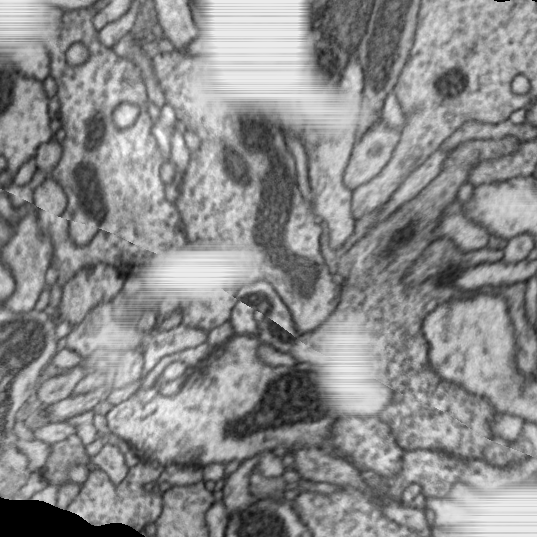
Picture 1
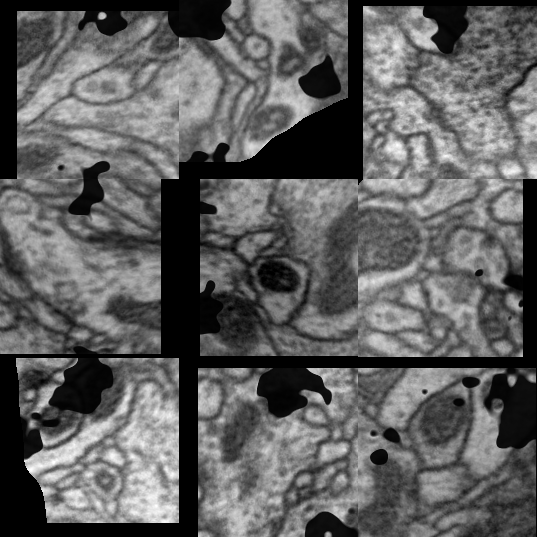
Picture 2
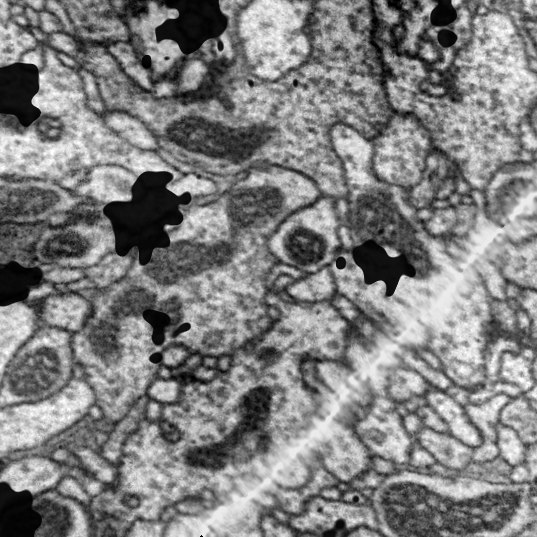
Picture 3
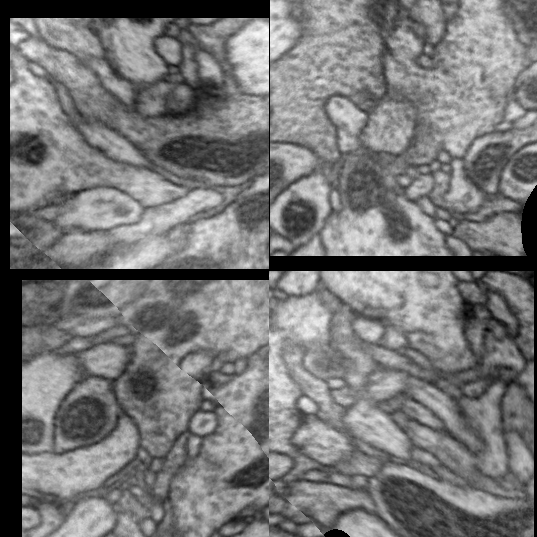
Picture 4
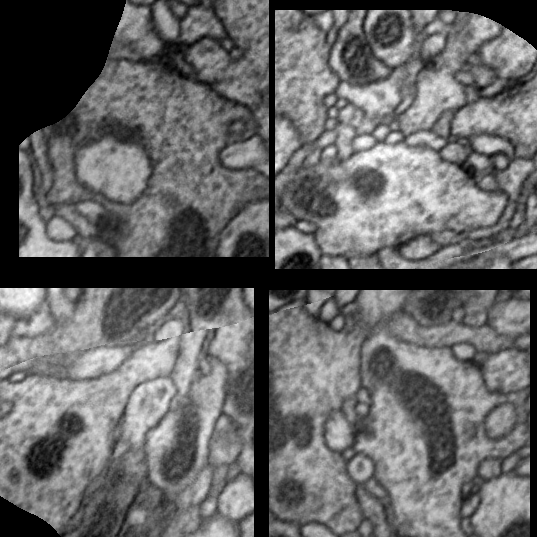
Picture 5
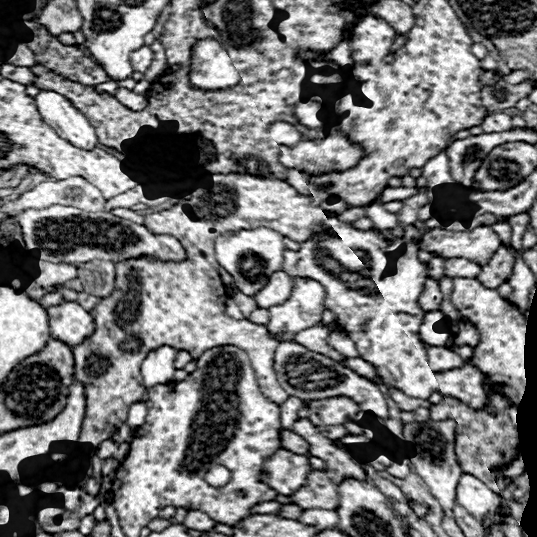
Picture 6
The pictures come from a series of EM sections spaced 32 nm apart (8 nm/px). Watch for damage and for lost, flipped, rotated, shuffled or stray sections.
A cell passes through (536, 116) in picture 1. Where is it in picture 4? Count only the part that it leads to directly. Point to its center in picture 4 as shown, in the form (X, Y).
(231, 144)

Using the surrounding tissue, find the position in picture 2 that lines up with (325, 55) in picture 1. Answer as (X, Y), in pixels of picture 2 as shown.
(480, 533)

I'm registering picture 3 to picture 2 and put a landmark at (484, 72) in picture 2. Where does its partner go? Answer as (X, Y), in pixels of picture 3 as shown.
(318, 94)

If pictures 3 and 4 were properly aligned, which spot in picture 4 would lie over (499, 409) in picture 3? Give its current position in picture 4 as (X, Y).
(499, 402)

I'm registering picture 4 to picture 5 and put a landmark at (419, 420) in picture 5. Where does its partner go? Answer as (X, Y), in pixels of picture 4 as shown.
(249, 416)

